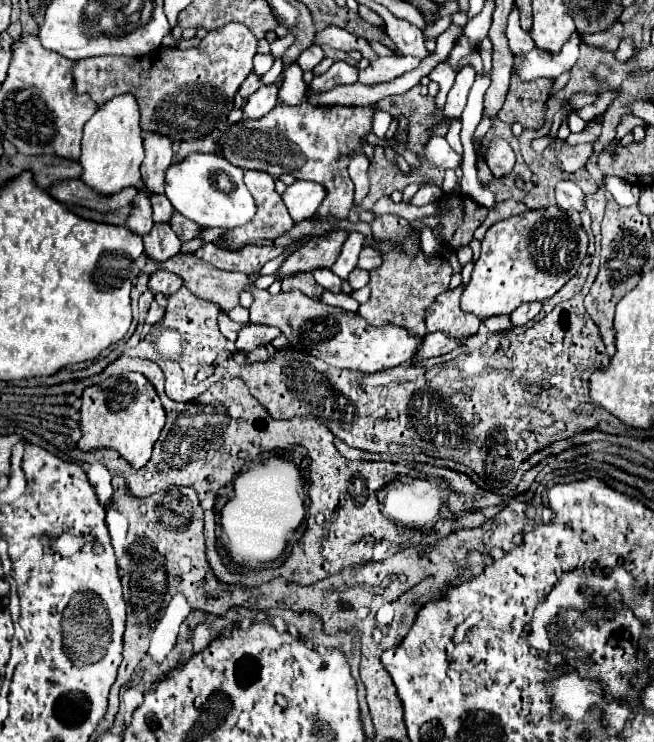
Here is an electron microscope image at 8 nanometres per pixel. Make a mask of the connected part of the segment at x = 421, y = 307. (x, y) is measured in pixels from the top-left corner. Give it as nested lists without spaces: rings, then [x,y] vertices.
[[[394,246],[390,252],[382,252],[382,264],[376,270],[370,270],[370,300],[366,304],[360,304],[360,316],[370,324],[398,322],[410,332],[418,332],[420,336],[424,336],[424,314],[432,300],[448,290],[450,278],[452,268],[440,256],[426,260],[422,250],[416,256],[408,256],[400,246]]]

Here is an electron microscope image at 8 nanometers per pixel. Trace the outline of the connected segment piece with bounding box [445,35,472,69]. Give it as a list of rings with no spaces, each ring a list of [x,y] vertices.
[[[462,35],[445,60],[453,69],[456,69],[458,62],[472,51],[472,45],[465,35]]]

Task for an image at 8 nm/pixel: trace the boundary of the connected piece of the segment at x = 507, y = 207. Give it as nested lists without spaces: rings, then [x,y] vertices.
[[[516,200],[496,202],[496,206],[488,210],[488,216],[486,216],[484,224],[480,224],[480,228],[474,232],[474,238],[482,240],[484,234],[486,234],[486,230],[488,230],[492,224],[496,224],[496,220],[504,220],[504,218],[508,218],[508,216],[520,214],[520,212],[524,212],[524,208],[526,208],[526,206],[524,206],[522,202],[516,202]]]

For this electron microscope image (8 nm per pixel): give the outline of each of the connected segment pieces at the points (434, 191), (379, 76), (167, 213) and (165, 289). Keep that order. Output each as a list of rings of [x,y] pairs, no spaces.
[[[424,184],[424,186],[420,186],[420,190],[414,194],[414,198],[410,200],[410,204],[414,204],[414,206],[424,206],[424,204],[436,202],[442,194],[444,194],[444,192],[442,192],[438,186]]]
[[[392,54],[392,56],[386,56],[386,58],[378,58],[376,64],[370,64],[366,70],[360,72],[360,82],[362,84],[390,82],[390,80],[402,76],[404,72],[418,68],[418,64],[420,64],[420,58],[414,58],[414,56]]]
[[[154,194],[150,196],[150,202],[153,209],[153,221],[158,222],[169,222],[174,211],[174,207],[167,199],[165,194],[158,195]]]
[[[156,270],[150,276],[150,282],[148,282],[148,286],[150,286],[152,292],[162,292],[166,296],[174,294],[182,284],[184,284],[184,280],[178,274],[168,272],[168,270]]]

